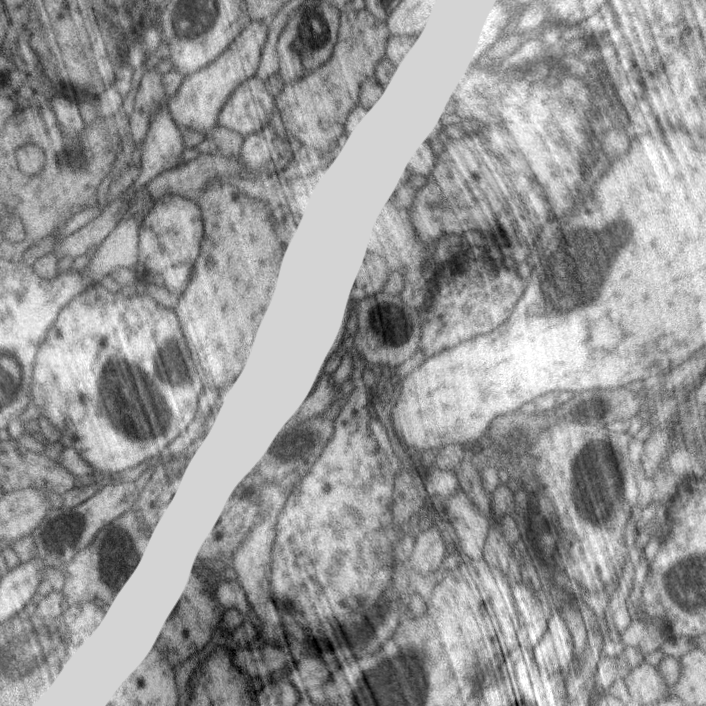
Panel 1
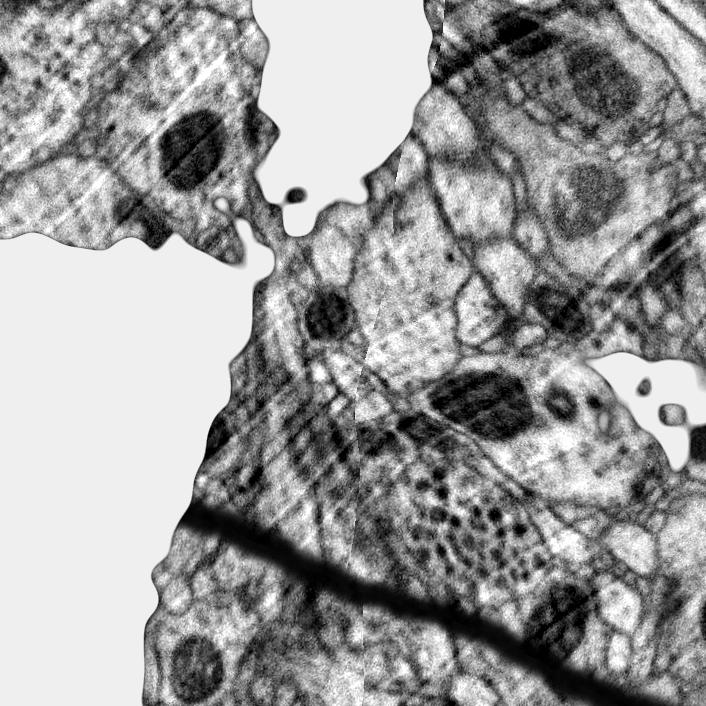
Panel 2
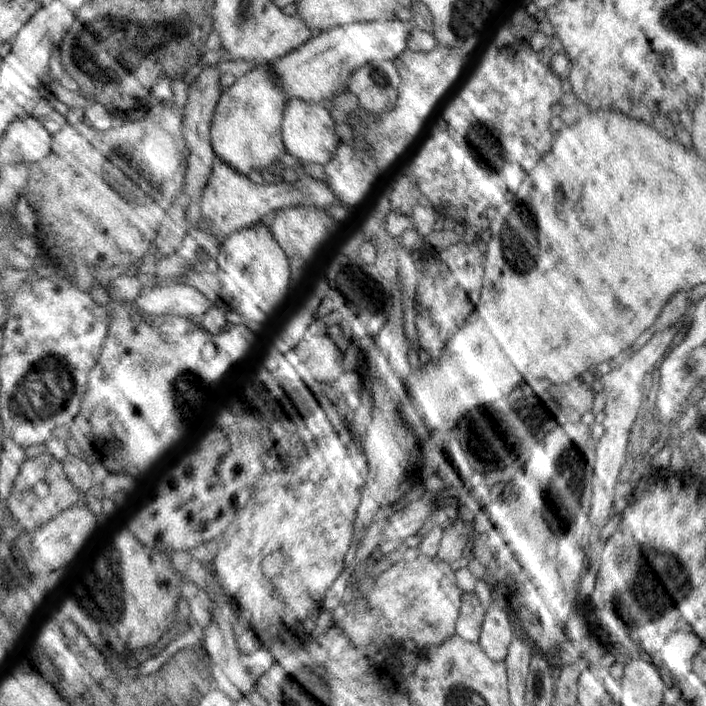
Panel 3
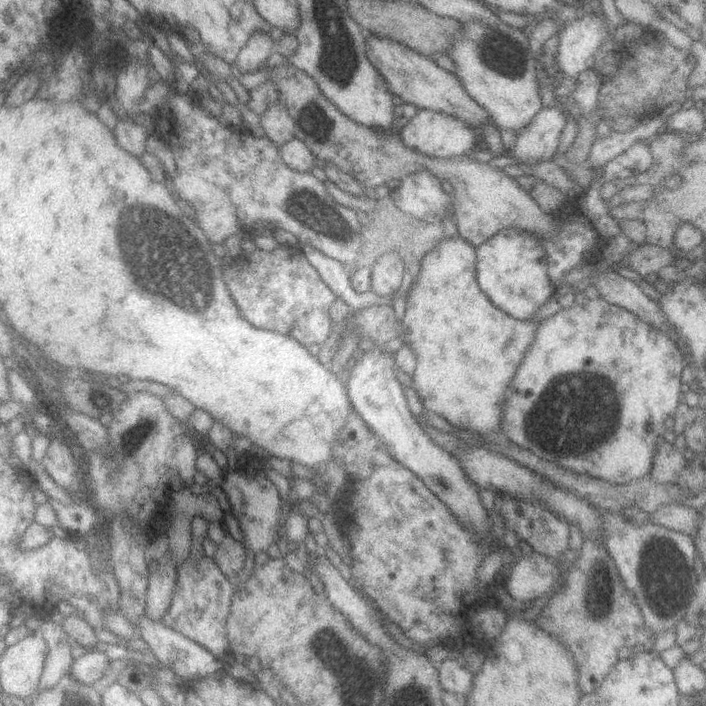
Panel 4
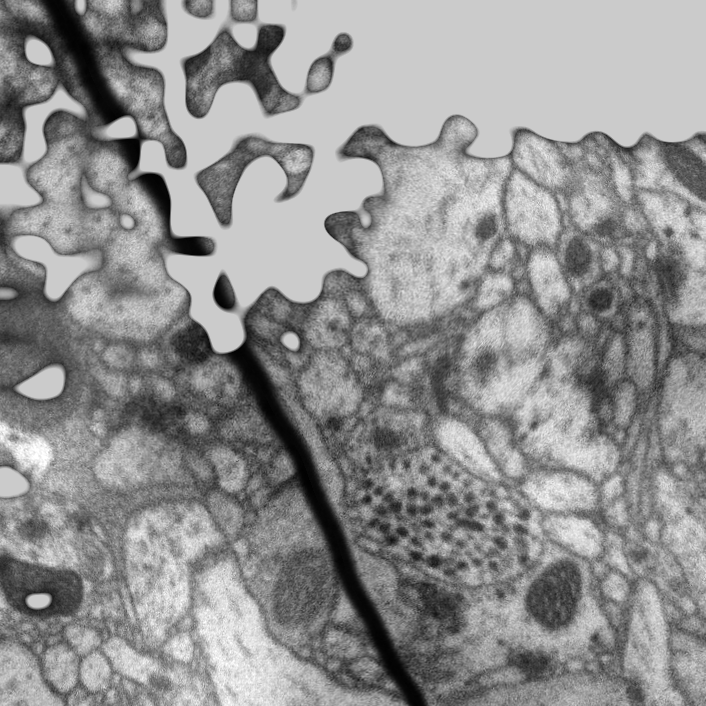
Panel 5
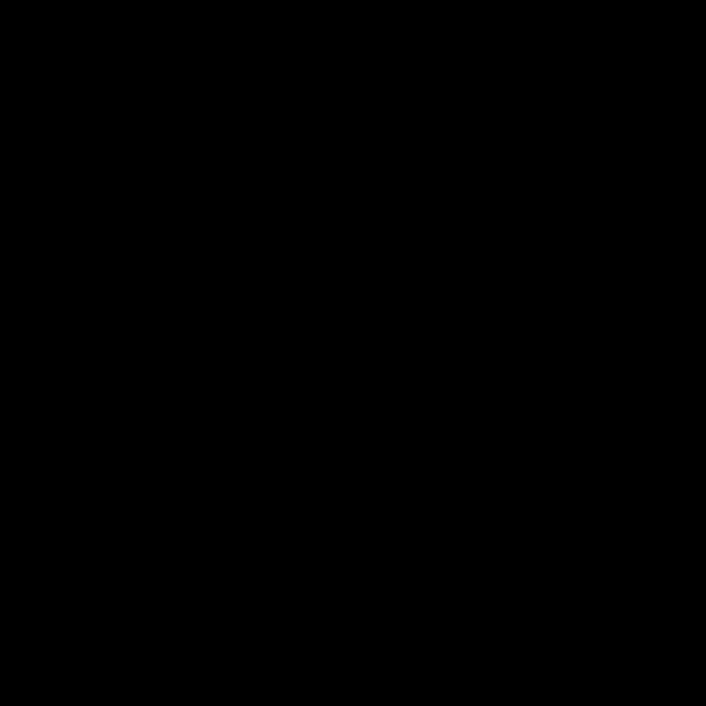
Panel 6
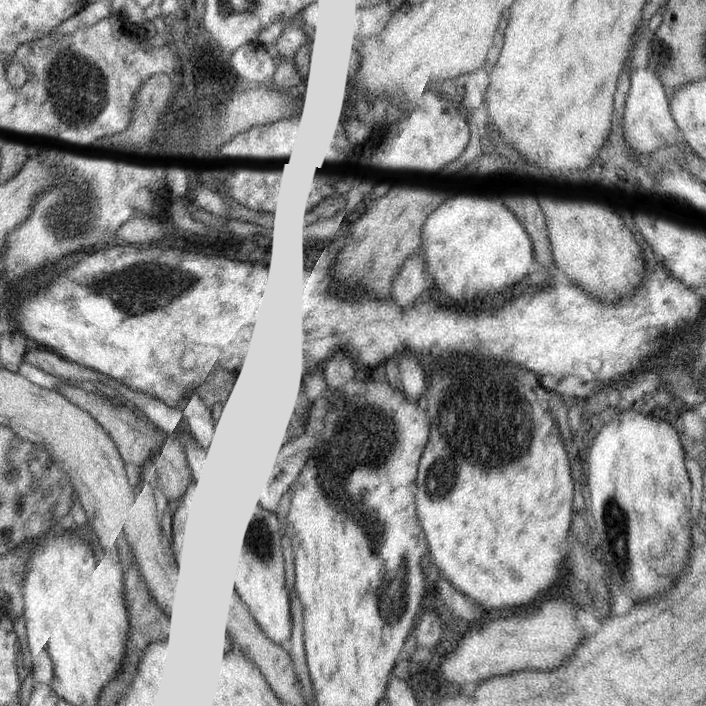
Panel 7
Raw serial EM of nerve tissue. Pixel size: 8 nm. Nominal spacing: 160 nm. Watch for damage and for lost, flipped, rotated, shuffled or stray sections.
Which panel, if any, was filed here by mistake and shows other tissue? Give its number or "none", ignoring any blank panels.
7

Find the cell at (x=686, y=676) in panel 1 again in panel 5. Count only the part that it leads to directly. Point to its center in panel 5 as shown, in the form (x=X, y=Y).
(x=61, y=664)

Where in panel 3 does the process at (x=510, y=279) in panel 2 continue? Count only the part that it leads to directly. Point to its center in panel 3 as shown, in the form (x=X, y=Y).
(x=232, y=199)

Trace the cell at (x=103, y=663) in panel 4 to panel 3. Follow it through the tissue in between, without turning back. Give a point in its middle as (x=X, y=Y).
(x=598, y=694)

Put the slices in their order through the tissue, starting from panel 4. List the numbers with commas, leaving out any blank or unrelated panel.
4, 1, 3, 2, 5

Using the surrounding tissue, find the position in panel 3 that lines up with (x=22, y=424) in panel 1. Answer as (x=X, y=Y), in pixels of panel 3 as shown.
(x=55, y=436)

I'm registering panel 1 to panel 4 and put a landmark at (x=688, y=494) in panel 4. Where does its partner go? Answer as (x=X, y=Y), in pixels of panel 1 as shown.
(x=36, y=484)

